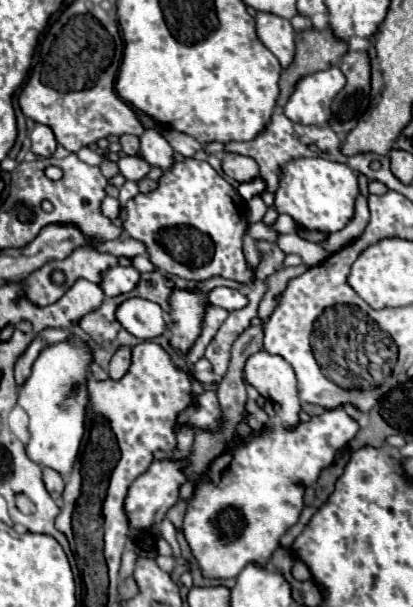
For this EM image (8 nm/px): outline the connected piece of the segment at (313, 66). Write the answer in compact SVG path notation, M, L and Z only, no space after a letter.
M310 29L310 31L298 33L296 57L294 57L292 65L282 71L280 97L278 97L276 105L284 107L286 97L290 97L290 93L294 91L294 85L302 77L334 67L346 51L348 51L348 45L338 41L330 29L324 29L324 31Z

